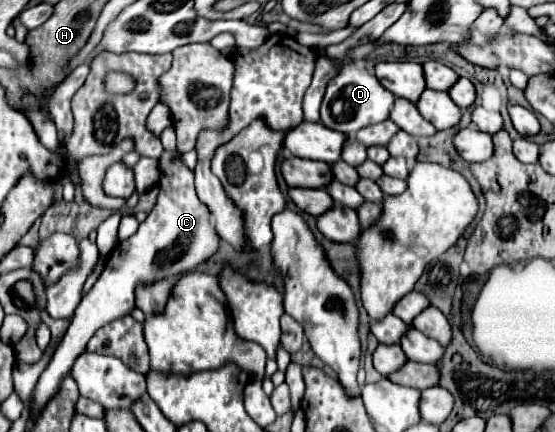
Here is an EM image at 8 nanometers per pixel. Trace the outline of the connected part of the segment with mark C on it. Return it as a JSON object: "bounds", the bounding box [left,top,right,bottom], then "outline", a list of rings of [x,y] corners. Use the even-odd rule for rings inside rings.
{"bounds":[33,151,219,415],"outline":[[[163,151],[159,159],[159,169],[161,169],[161,191],[157,197],[157,205],[153,211],[147,215],[147,219],[139,225],[137,233],[129,237],[127,241],[121,241],[109,255],[107,255],[107,265],[105,271],[101,273],[99,281],[93,285],[93,289],[83,297],[79,303],[71,325],[57,347],[55,355],[51,357],[49,365],[39,377],[39,383],[33,391],[33,415],[37,415],[43,405],[55,395],[59,389],[59,383],[65,375],[69,375],[71,365],[75,359],[83,353],[87,341],[93,337],[93,333],[101,327],[107,325],[119,317],[125,317],[133,307],[135,307],[135,287],[137,283],[153,283],[165,277],[179,277],[199,263],[203,263],[211,253],[217,251],[219,245],[219,235],[215,227],[211,225],[211,215],[207,207],[199,201],[195,193],[195,183],[193,183],[193,171],[189,171],[181,163],[179,151],[169,153]]]}

